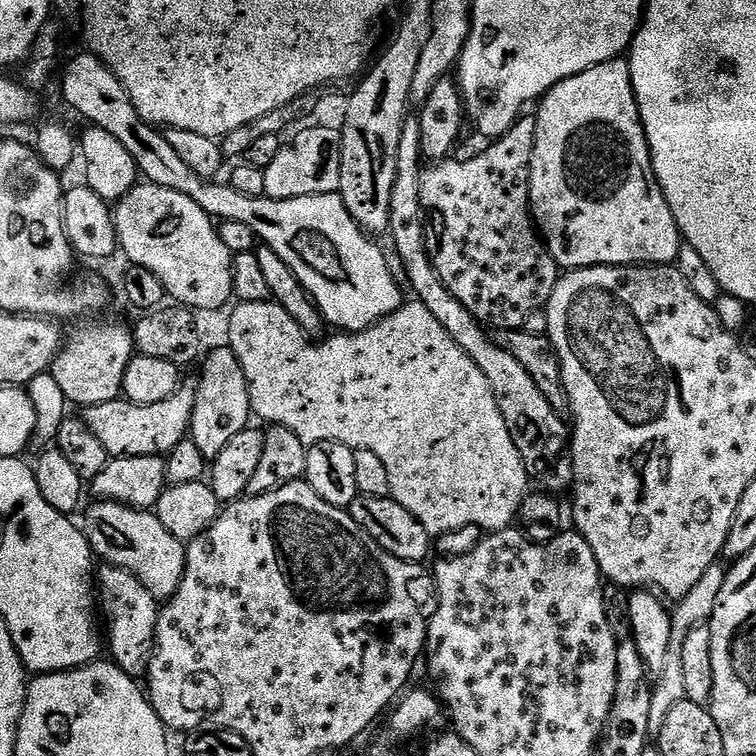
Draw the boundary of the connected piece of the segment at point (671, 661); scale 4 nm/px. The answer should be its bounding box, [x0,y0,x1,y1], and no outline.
[650,562,726,734]

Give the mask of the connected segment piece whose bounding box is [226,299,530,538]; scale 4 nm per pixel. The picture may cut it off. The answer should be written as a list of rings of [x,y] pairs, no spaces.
[[[271,299],[237,303],[235,307],[231,309],[232,317],[228,320],[226,344],[232,348],[241,363],[249,384],[249,406],[256,420],[265,420],[265,425],[268,426],[286,426],[286,430],[294,430],[294,434],[298,434],[298,438],[302,438],[302,442],[309,446],[318,442],[342,442],[342,446],[353,450],[374,450],[374,454],[382,458],[386,471],[390,474],[391,499],[406,506],[406,510],[410,510],[410,514],[414,514],[414,518],[418,518],[418,522],[426,526],[428,535],[433,538],[444,536],[447,532],[460,532],[463,528],[484,528],[485,533],[501,532],[519,517],[520,508],[530,492],[528,474],[522,466],[522,454],[518,454],[518,446],[514,446],[514,438],[510,438],[510,430],[506,430],[506,418],[502,418],[494,402],[494,394],[486,382],[486,374],[482,374],[482,370],[474,366],[466,350],[462,350],[462,346],[458,346],[458,342],[454,342],[454,338],[450,338],[446,330],[442,330],[438,318],[434,318],[434,314],[426,310],[426,306],[418,302],[405,302],[398,310],[383,316],[377,324],[371,324],[366,330],[355,334],[332,334],[336,336],[329,340],[321,339],[319,342],[310,338],[302,330],[302,326],[298,326],[298,322],[294,322],[294,318],[286,314],[281,304]]]

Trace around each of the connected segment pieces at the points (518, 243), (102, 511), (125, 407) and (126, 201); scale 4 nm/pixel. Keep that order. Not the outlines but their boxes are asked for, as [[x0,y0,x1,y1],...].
[[420,118,562,330],[82,500,186,602],[82,382,196,457],[114,182,234,314]]

